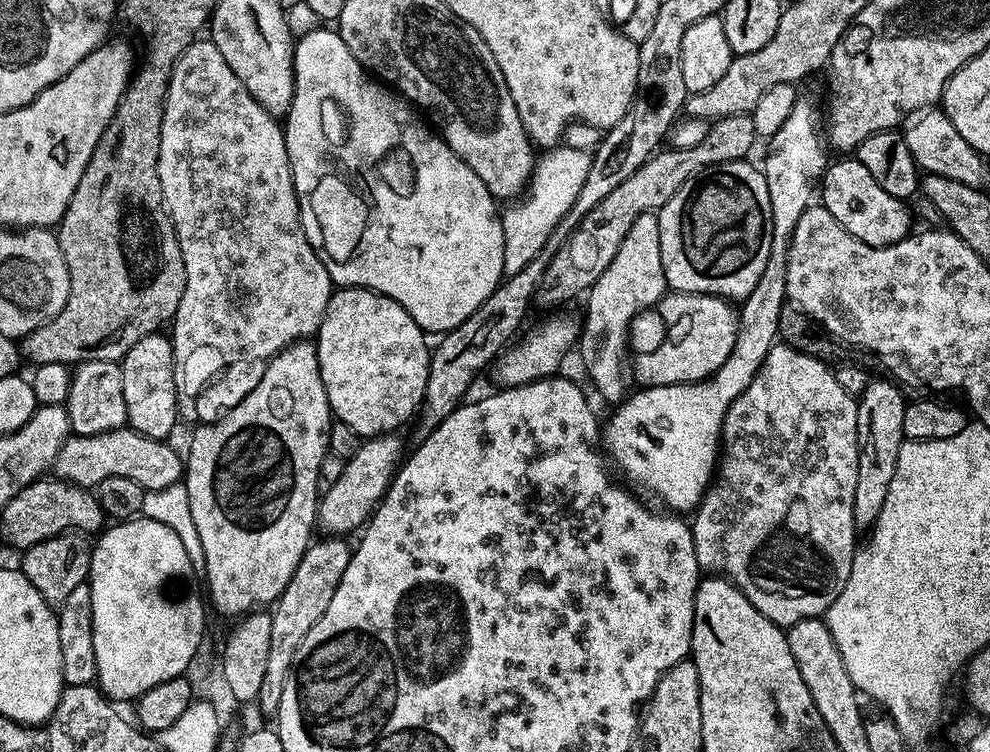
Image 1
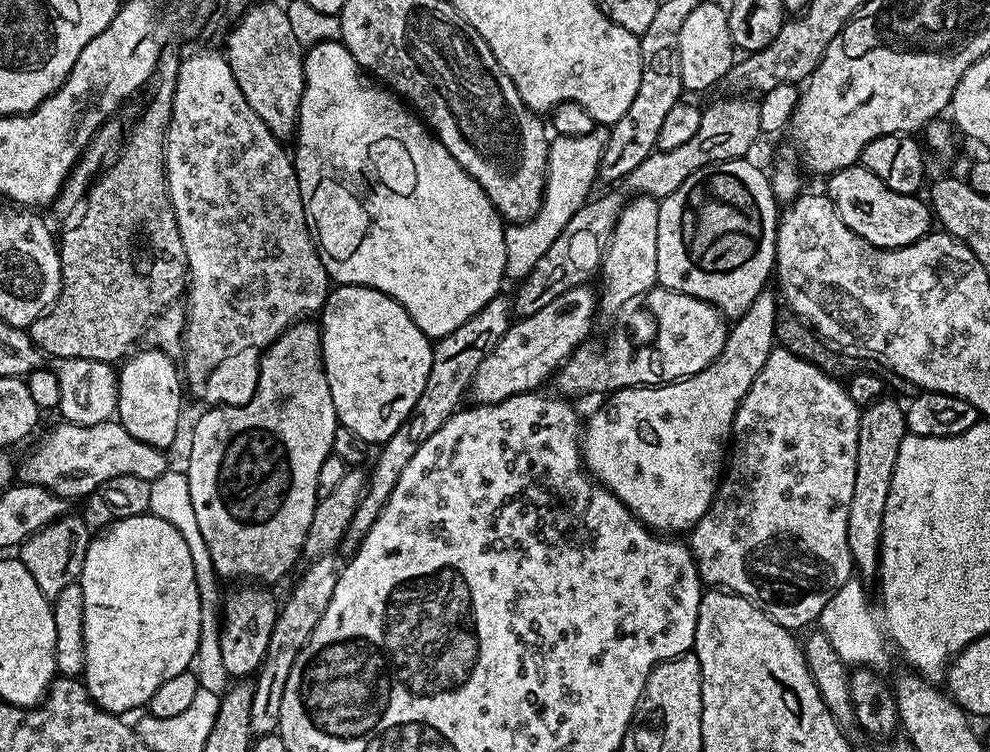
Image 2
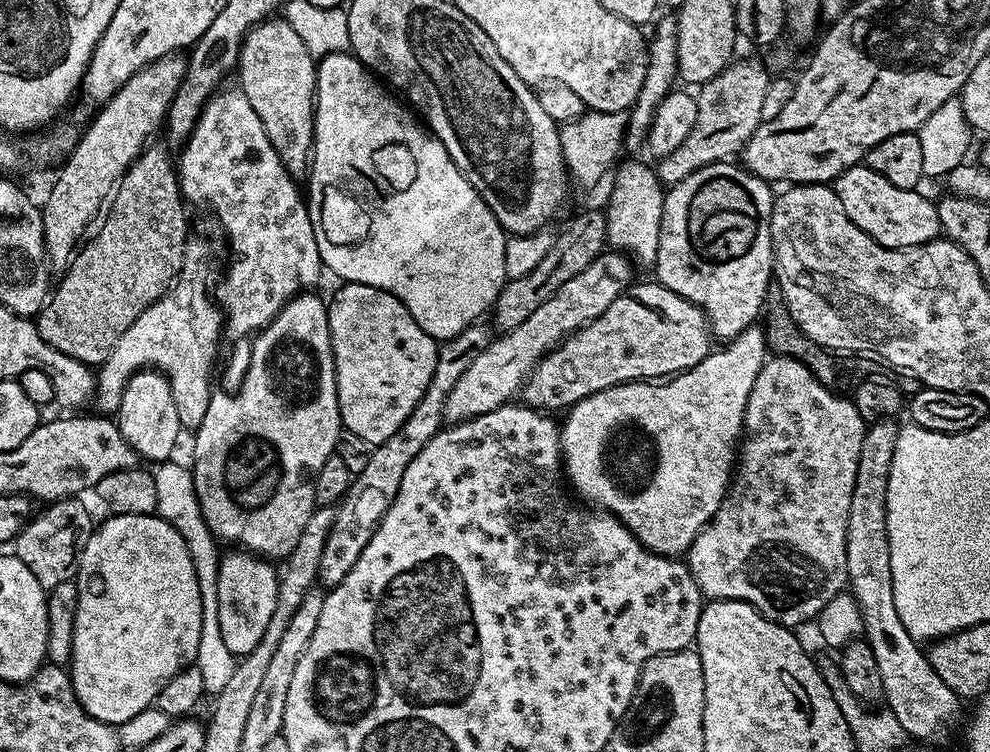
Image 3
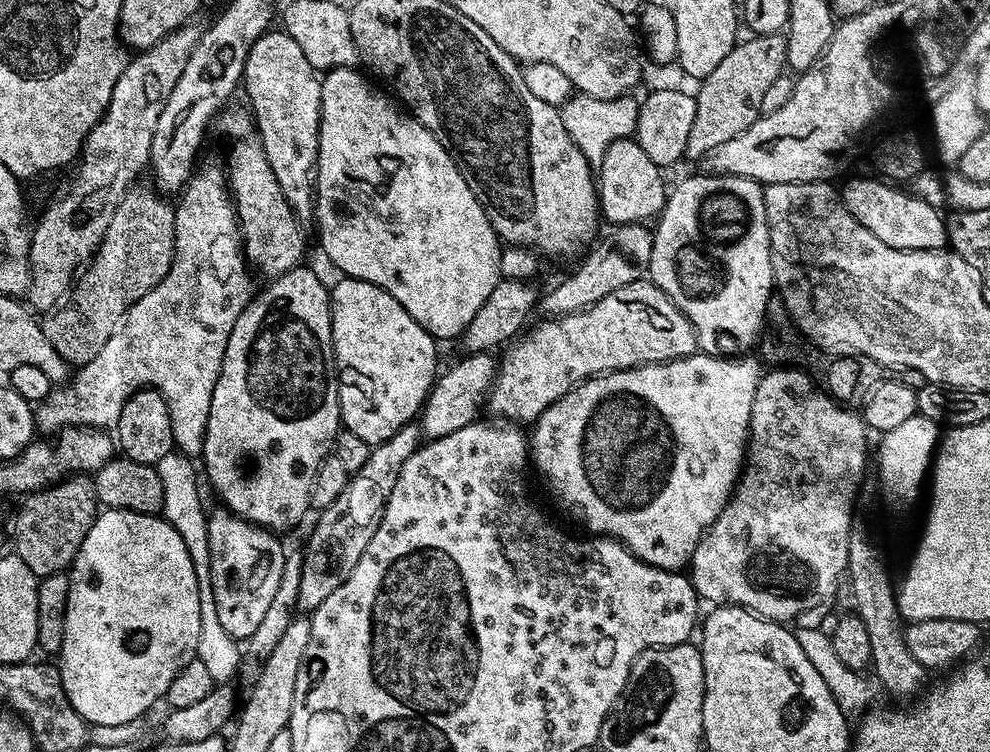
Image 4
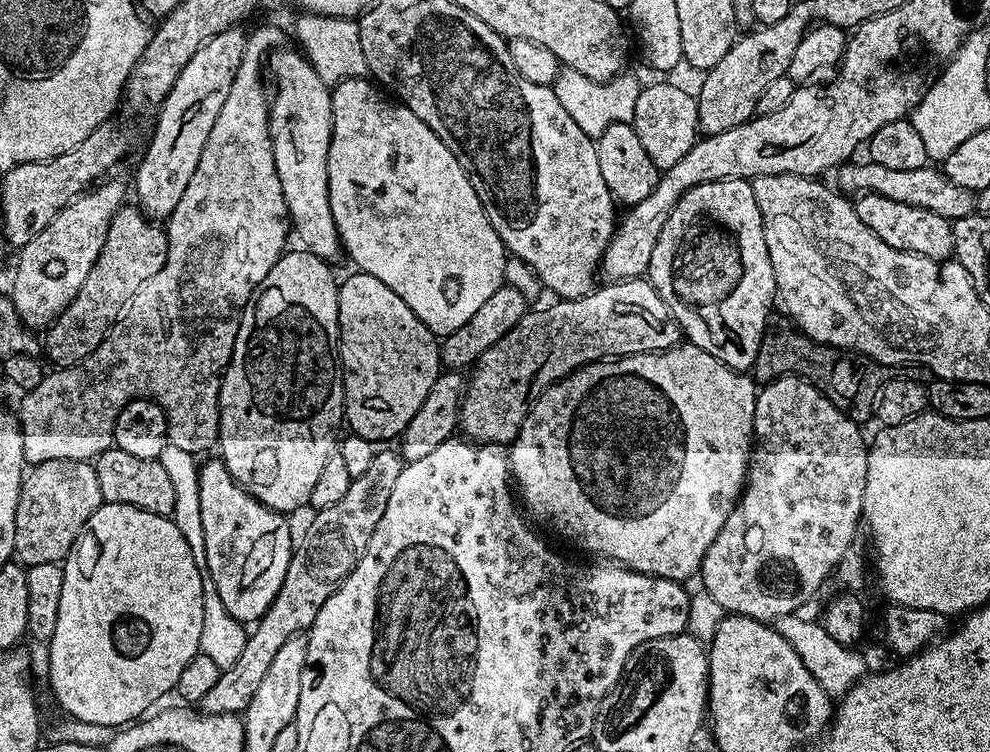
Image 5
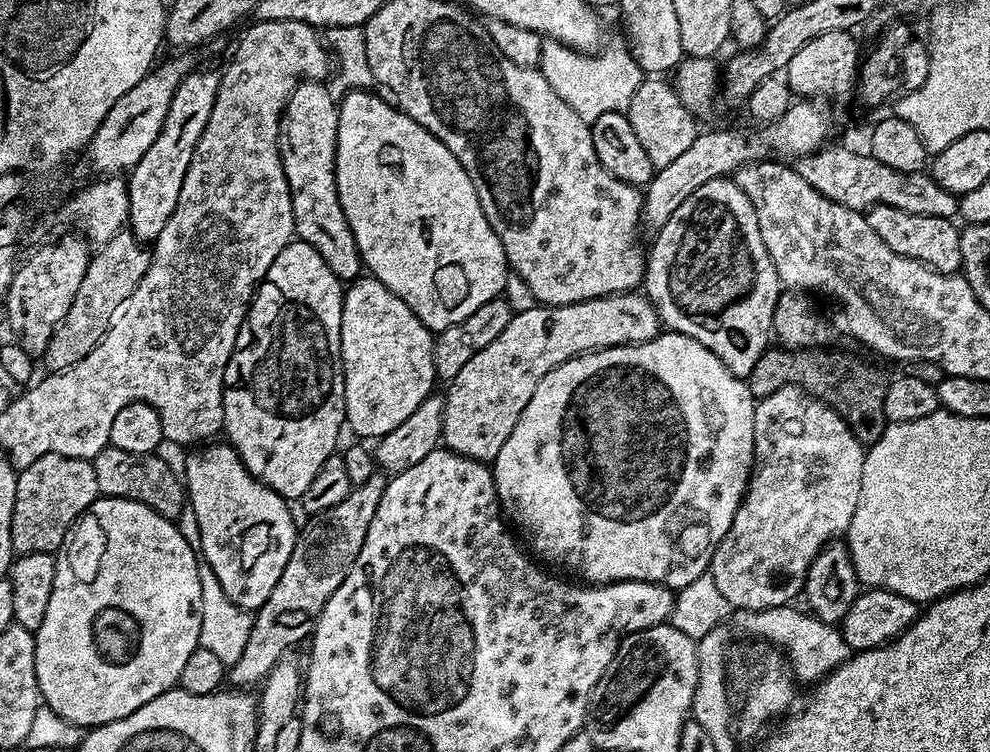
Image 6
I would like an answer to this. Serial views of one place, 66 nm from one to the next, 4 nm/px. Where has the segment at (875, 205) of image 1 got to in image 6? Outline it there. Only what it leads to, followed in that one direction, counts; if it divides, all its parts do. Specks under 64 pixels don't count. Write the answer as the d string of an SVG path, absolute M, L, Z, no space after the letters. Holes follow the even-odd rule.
M881 204L867 209L866 215L870 222L870 230L874 230L874 234L878 234L878 238L882 238L886 246L890 246L890 250L920 260L939 272L956 274L961 271L960 228L952 220L930 218L926 214L906 214L906 210Z

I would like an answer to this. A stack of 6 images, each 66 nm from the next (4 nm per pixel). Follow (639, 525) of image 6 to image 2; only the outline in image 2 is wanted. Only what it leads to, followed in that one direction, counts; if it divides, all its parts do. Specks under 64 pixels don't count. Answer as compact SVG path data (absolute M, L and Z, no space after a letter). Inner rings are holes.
M771 290L760 292L758 298L754 298L754 302L750 302L748 309L745 310L741 316L735 317L734 323L729 327L728 341L722 350L722 354L718 354L718 358L713 364L706 366L706 370L702 370L693 376L685 376L683 380L673 380L670 384L657 384L655 386L641 386L638 388L619 388L618 391L611 393L611 395L605 399L608 401L606 401L589 420L587 417L586 423L583 425L582 459L586 465L587 471L591 472L604 487L609 488L609 490L613 492L615 496L617 496L617 498L622 501L622 503L624 503L646 527L648 527L648 529L657 534L687 533L699 522L702 518L702 514L706 514L706 510L711 506L713 498L716 497L716 487L720 485L722 473L726 468L726 453L730 448L732 423L736 417L736 411L742 402L742 398L746 398L746 394L750 390L754 378L758 378L762 366L766 366L766 358L770 358L772 349L776 344L778 296L775 291L772 292Z

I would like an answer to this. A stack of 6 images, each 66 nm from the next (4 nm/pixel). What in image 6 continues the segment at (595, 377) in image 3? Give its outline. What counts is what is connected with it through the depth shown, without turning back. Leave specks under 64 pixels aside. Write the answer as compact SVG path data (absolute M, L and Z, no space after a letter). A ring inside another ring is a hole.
M639 291L615 292L613 296L594 298L586 302L574 302L566 306L537 306L530 310L522 310L510 318L510 326L486 346L486 350L478 350L462 370L447 385L448 392L443 393L444 417L442 418L442 444L449 452L457 452L471 460L481 462L495 461L498 450L502 450L506 438L518 426L522 410L526 410L526 402L530 402L538 382L554 370L562 362L583 352L596 352L599 348L613 348L619 344L641 344L660 335L662 321L654 305L648 301L647 295Z

